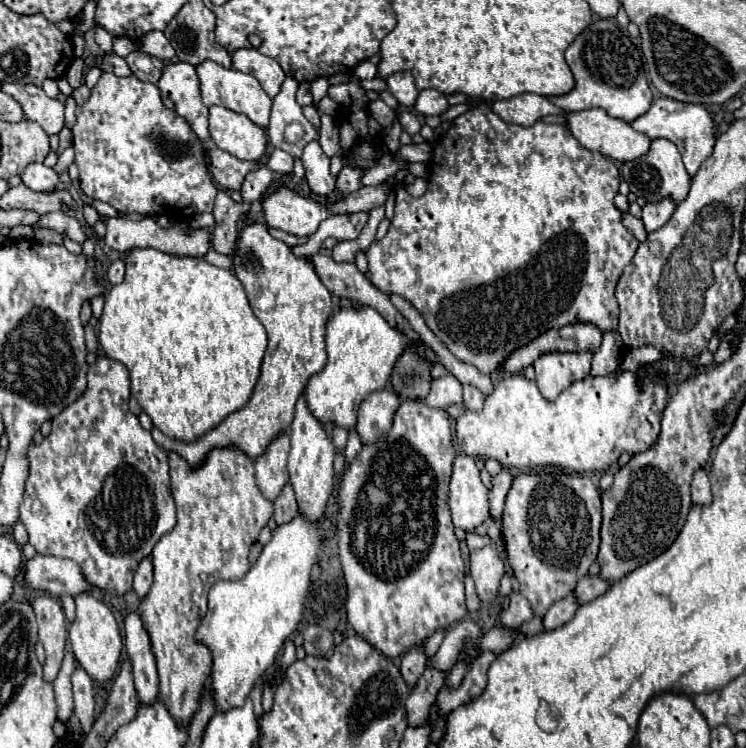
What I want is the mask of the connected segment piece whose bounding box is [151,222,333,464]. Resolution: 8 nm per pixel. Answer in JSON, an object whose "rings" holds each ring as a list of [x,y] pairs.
{"rings":[[[251,222],[241,228],[231,258],[233,274],[243,284],[255,316],[267,330],[269,346],[251,400],[241,410],[229,414],[215,430],[189,444],[165,436],[159,428],[151,430],[153,440],[159,446],[181,452],[189,464],[197,464],[213,444],[237,444],[237,448],[249,452],[253,458],[265,452],[269,440],[273,440],[277,432],[289,430],[297,398],[303,394],[307,380],[321,372],[327,360],[325,326],[333,312],[333,300],[325,284],[319,280],[313,262],[305,256],[295,256],[285,242],[273,238],[265,222]]]}

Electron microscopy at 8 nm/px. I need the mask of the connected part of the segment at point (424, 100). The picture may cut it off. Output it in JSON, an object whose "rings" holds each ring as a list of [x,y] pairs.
{"rings":[[[427,88],[427,90],[419,92],[413,108],[415,112],[419,112],[423,116],[441,116],[449,108],[449,102],[443,92]]]}

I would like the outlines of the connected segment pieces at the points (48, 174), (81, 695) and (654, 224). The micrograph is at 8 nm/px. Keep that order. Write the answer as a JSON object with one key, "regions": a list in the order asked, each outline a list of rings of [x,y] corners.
{"regions":[[[[29,164],[29,168],[25,168],[23,172],[23,182],[31,188],[31,190],[37,190],[37,192],[49,192],[49,190],[55,190],[55,186],[59,184],[59,174],[45,166],[45,164]]],[[[77,666],[73,676],[73,696],[75,696],[75,716],[79,718],[81,726],[85,732],[89,732],[89,728],[93,726],[93,680],[89,678],[89,674]]],[[[663,198],[659,202],[647,202],[643,206],[643,214],[641,214],[641,222],[645,226],[647,232],[655,232],[659,230],[673,214],[675,210],[675,202],[671,198]]]]}

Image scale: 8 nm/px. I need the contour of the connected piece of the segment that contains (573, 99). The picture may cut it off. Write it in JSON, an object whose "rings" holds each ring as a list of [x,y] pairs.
{"rings":[[[601,18],[591,22],[565,50],[565,60],[575,76],[571,92],[561,96],[549,96],[549,102],[567,112],[603,108],[609,116],[631,122],[645,114],[653,102],[651,88],[641,64],[641,56],[633,42],[621,32],[615,20]]]}

